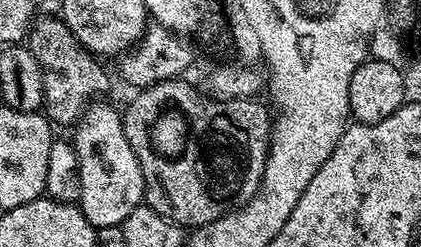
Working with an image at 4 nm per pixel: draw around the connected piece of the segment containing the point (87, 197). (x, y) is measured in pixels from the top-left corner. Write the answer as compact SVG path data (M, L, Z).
M107 101L92 102L73 127L73 142L81 169L81 197L77 205L97 229L120 226L125 217L144 202L141 165L137 153L133 153L133 145L129 145L129 137L125 137L123 116L103 102Z

